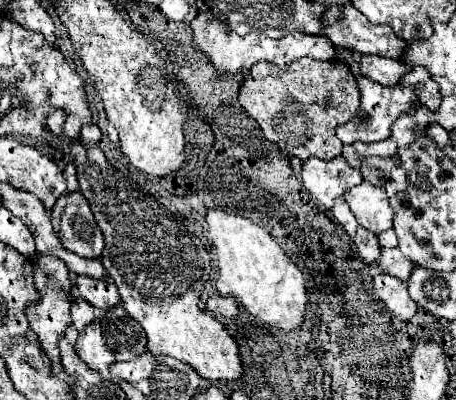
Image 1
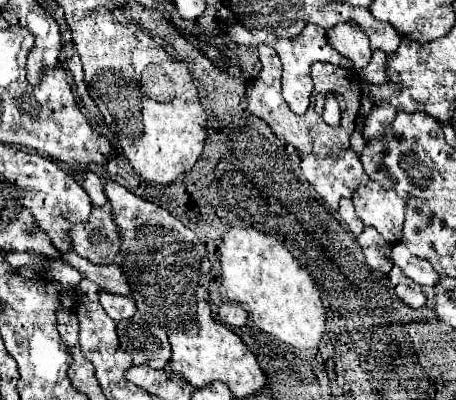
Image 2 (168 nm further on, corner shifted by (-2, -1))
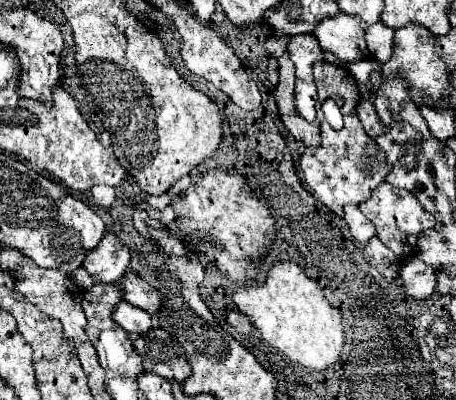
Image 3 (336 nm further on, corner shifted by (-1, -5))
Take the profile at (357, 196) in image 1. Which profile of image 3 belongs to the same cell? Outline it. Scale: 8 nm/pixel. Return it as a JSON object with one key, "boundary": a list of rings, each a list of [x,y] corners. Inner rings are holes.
{"boundary":[[[384,182],[382,186],[378,186],[378,190],[374,190],[372,198],[360,204],[360,210],[376,226],[378,238],[394,254],[398,254],[398,256],[404,254],[404,258],[414,256],[420,232],[424,232],[424,230],[428,230],[428,228],[434,226],[434,218],[422,208],[422,204],[418,200],[414,200],[414,194],[408,194],[408,190],[398,190],[398,188],[390,186],[388,182]]]}

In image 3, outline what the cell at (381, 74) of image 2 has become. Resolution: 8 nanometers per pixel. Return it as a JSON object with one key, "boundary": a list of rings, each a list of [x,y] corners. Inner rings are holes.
{"boundary":[[[362,60],[362,62],[356,62],[356,64],[348,64],[348,70],[356,78],[356,82],[368,82],[370,72],[372,72],[370,64],[372,64],[372,60]]]}

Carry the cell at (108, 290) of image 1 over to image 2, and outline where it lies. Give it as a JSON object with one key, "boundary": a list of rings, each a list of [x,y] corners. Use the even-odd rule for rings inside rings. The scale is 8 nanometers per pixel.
{"boundary":[[[99,292],[99,302],[101,302],[103,310],[115,322],[131,318],[135,314],[135,302],[131,302],[131,298],[127,298],[127,296],[115,296],[115,294],[107,294],[107,292]]]}

